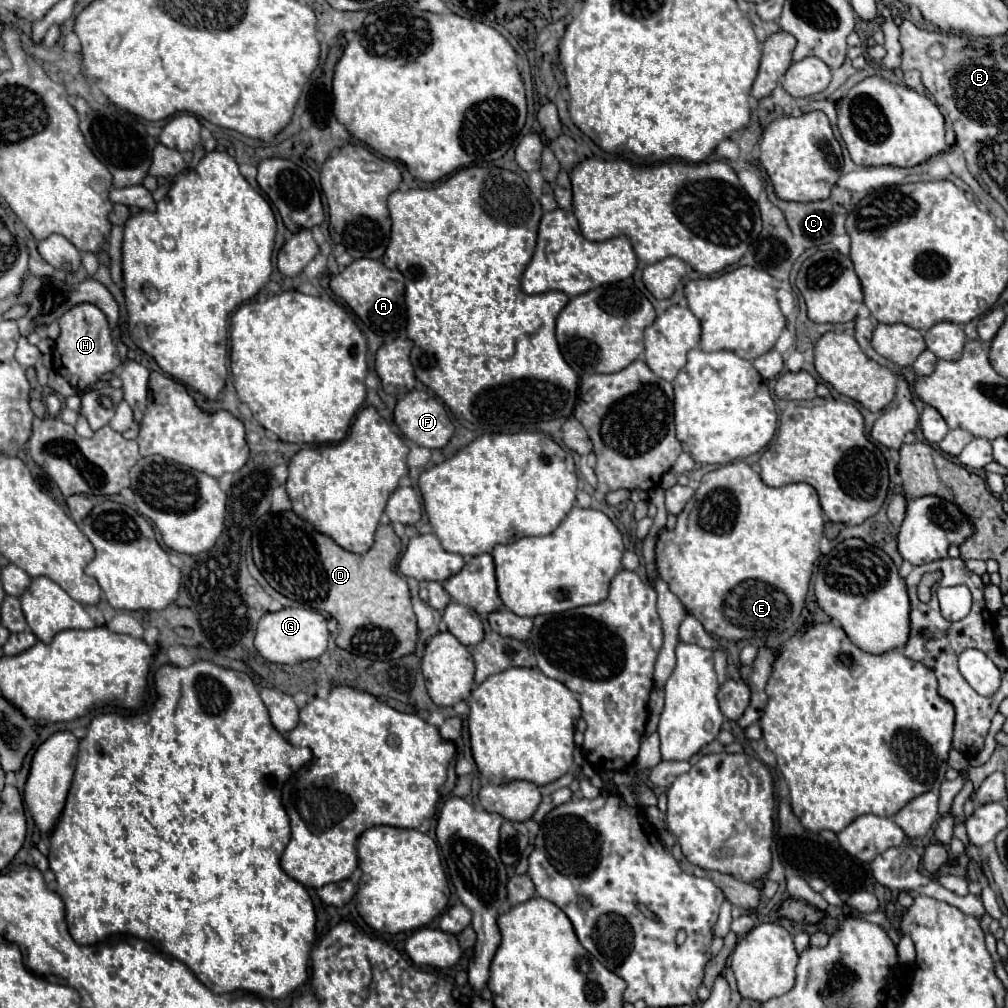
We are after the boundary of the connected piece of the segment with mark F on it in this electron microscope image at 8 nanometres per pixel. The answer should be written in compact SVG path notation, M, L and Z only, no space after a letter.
M410 391L402 397L394 407L394 423L403 437L426 449L442 449L454 433L446 407L426 391Z

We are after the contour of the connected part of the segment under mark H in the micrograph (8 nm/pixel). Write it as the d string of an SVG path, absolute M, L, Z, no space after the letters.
M80 303L80 305L72 307L58 319L58 325L60 325L60 335L56 339L54 357L64 367L62 373L66 375L68 383L74 389L86 389L86 387L94 385L104 373L118 369L120 357L118 357L114 341L112 341L106 315L96 305Z

